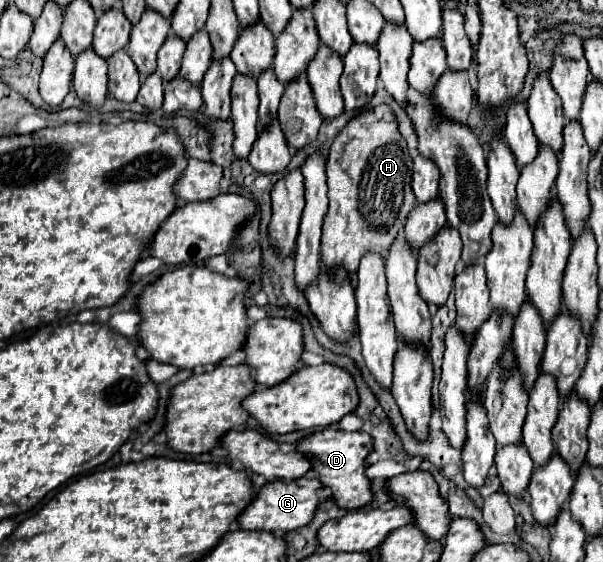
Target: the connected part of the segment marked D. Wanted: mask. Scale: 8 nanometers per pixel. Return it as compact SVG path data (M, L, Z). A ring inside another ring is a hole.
M335 428L317 430L295 444L297 452L301 452L311 462L311 470L317 472L317 480L333 492L331 494L333 502L339 508L347 510L355 510L371 502L371 490L369 490L371 482L363 474L369 446L371 438L365 432L341 432Z

